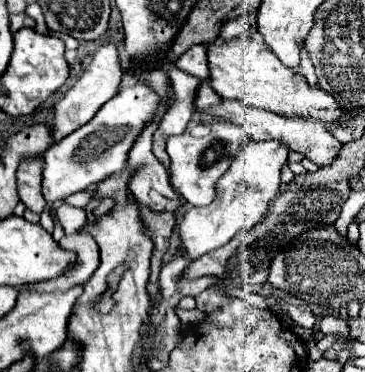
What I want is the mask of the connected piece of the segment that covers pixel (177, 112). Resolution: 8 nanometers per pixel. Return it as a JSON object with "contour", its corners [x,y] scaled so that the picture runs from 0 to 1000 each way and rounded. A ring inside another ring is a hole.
{"contour":[[[466,180],[466,218],[471,218],[471,245],[477,245],[477,277],[471,288],[455,298],[455,309],[438,325],[438,341],[422,358],[422,395],[416,406],[427,411],[433,433],[455,449],[455,460],[466,460],[466,422],[455,417],[455,374],[466,363],[493,363],[499,352],[510,352],[526,304],[532,304],[532,245],[542,239],[542,212],[482,185]]]}

